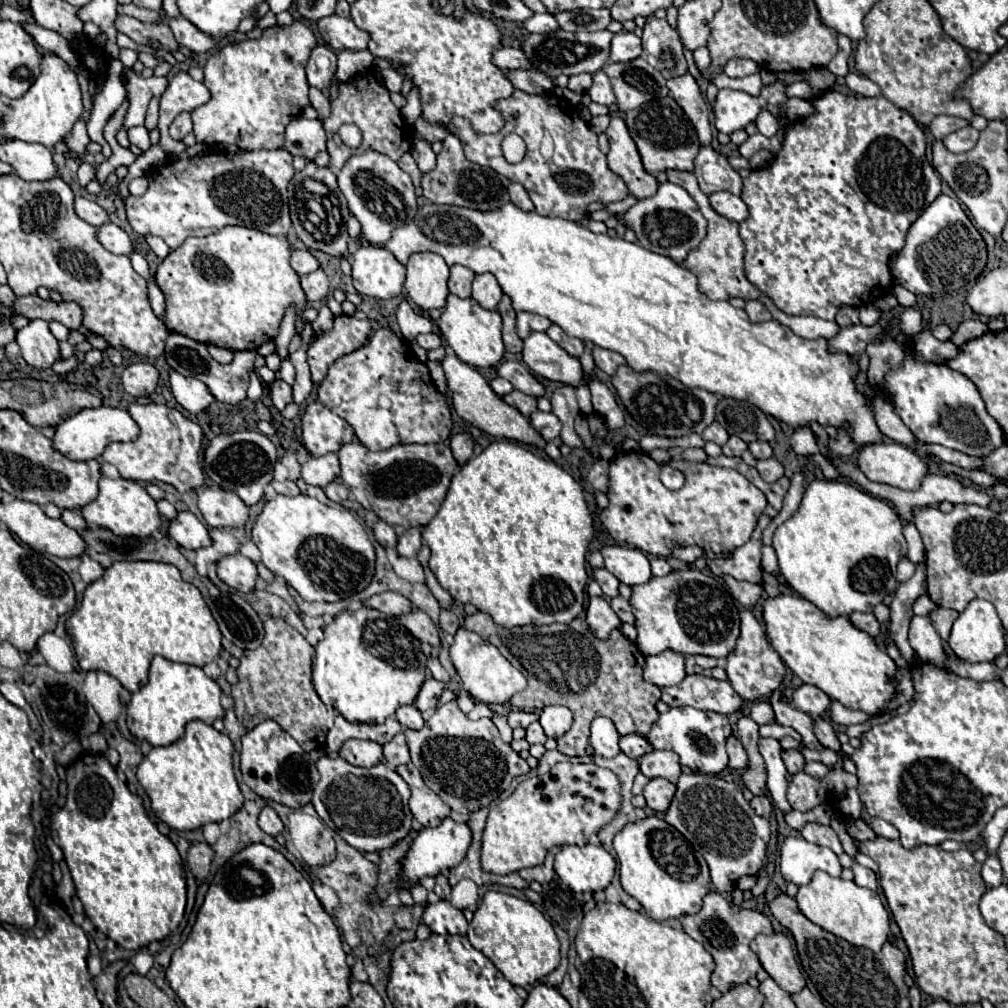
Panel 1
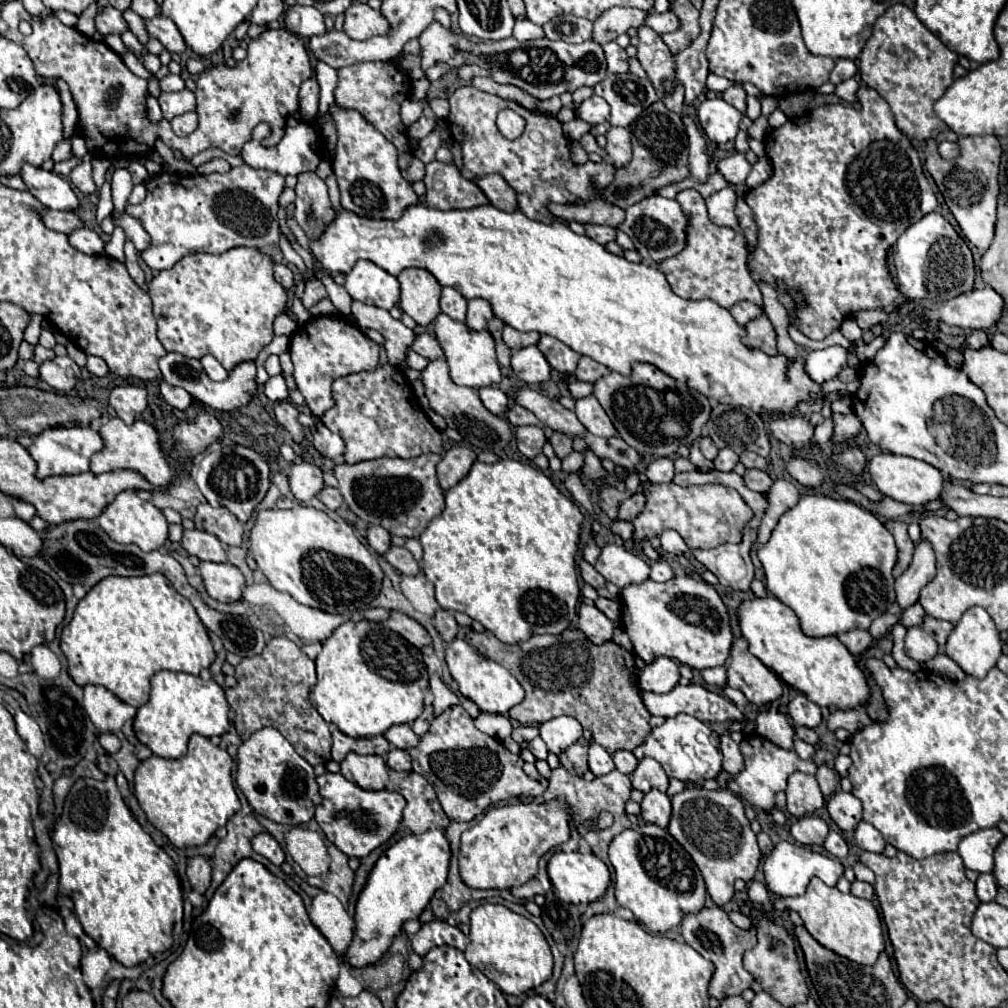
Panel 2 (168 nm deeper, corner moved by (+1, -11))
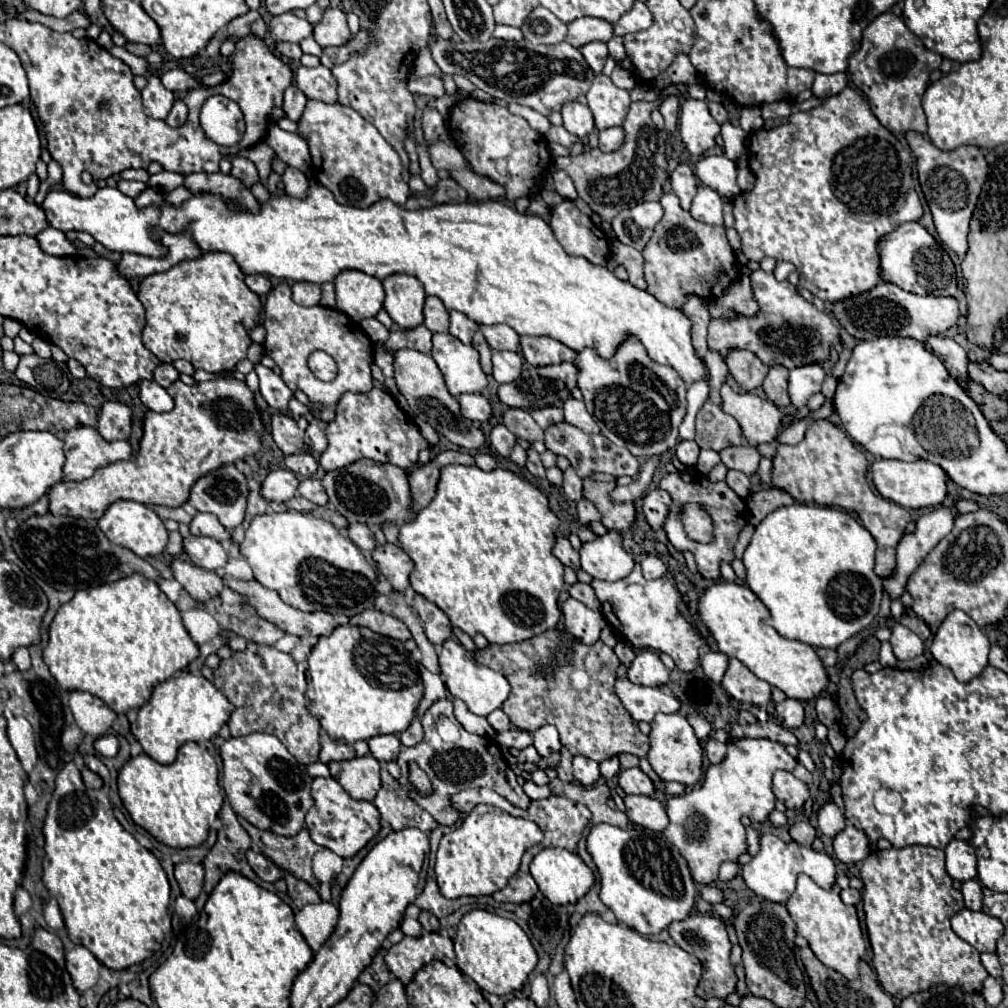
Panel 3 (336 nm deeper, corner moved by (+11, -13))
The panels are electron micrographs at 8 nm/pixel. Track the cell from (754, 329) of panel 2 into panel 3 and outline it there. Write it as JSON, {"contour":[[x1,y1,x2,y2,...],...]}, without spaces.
{"contour":[[735,349,731,357,727,357,727,369,733,375,733,379,741,385,743,391,753,391,761,387,765,375,767,375,767,365,763,365,753,353,747,353,743,349]]}

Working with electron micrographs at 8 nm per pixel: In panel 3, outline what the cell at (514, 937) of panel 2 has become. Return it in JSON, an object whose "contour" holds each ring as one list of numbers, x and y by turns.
{"contour":[[473,909,463,915,453,942,459,969,471,977,479,989,493,995,507,995,521,989,537,965,537,953,525,931,515,921,503,919,483,909]]}

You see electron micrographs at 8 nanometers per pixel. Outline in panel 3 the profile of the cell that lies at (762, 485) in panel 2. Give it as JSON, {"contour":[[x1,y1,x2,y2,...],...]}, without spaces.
{"contour":[[727,471,725,483,727,483,741,499,745,499,745,497,749,495,749,487,751,487,749,477,743,475,743,473,739,473,739,471]]}

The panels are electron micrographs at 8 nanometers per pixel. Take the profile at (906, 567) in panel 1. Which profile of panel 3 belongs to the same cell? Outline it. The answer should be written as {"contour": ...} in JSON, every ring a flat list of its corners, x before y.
{"contour":[[815,419,805,439,797,445,779,445,773,459,773,485,787,491,799,503,817,503,825,507,841,507,849,513,857,513,861,525,877,541,875,551,875,573,887,579,895,571,895,551,899,539,905,535,905,527,911,515,905,507,877,495,867,481,867,459,847,437,847,433,835,427,829,419]]}

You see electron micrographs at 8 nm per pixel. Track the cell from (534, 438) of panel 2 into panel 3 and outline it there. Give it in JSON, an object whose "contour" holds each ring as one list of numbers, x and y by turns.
{"contour":[[495,425,489,433,489,443,501,457,509,457,509,451,517,443,517,437,505,425]]}

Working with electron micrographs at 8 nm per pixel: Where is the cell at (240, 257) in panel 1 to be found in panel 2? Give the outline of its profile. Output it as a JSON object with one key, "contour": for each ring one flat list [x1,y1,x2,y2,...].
{"contour":[[233,247,221,255,211,255,211,253,191,253,191,255,185,255,175,267,171,269,165,269,165,271,159,271,153,281,149,283,149,297,153,301,153,315,157,319,157,339,161,341,161,345,167,349,167,351,175,351,175,353,181,353,185,357,195,357,195,359,201,359,203,355,213,355,227,371,231,371,235,365,243,363,243,361,255,361,257,355,261,353,261,349,265,345,271,343,273,339,273,321,277,315,281,315,285,309,287,309,287,291,283,289,283,285,275,279,273,275,273,259,267,255,267,253,261,253,259,249,251,249,251,247]]}

